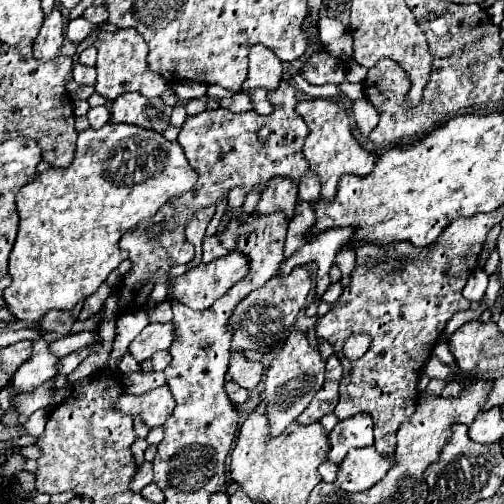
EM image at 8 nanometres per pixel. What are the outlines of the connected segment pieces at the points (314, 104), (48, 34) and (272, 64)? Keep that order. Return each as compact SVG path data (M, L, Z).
M302 100L300 114L306 120L310 133L304 141L302 153L310 164L310 170L320 178L320 200L330 202L336 196L338 180L346 174L366 176L372 172L376 164L376 154L364 150L350 132L350 118L346 116L346 108L336 100Z
M54 6L50 14L44 16L42 28L38 32L38 38L34 40L34 58L48 62L56 56L60 56L60 48L64 42L64 34L62 34L62 14L60 8Z
M262 44L250 46L248 78L244 82L244 90L252 88L274 90L280 80L282 80L282 62L276 58L276 54Z

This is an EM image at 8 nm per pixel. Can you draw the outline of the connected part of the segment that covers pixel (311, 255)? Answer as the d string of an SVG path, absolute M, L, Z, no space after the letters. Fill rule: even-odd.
M346 226L346 228L328 228L316 236L312 236L300 250L296 250L290 258L282 260L276 272L276 278L286 278L294 266L306 266L310 262L314 262L318 266L318 298L322 298L324 290L330 286L328 280L328 270L334 264L334 256L340 248L344 248L346 244L352 242L354 238L354 228Z

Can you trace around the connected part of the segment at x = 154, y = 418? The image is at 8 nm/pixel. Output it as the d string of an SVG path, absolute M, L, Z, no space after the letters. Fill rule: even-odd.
M160 386L156 390L150 390L142 396L130 396L120 394L114 402L114 408L122 414L128 414L132 418L140 418L148 428L162 426L168 416L174 410L174 398L168 390L168 386Z

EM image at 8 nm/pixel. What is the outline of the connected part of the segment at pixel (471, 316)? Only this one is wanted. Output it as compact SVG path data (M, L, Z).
M484 300L480 302L480 306L476 310L469 309L454 314L454 316L447 322L444 332L448 336L450 336L466 322L478 319L483 312L484 312Z

